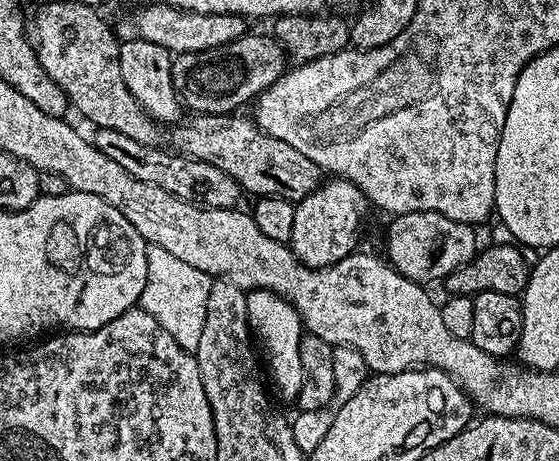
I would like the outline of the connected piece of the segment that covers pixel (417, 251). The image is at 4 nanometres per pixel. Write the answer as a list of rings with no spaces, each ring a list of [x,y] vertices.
[[[412,211],[400,213],[393,218],[394,221],[386,229],[386,253],[389,264],[394,266],[398,273],[403,273],[410,281],[426,283],[426,280],[441,282],[456,267],[468,263],[478,254],[480,242],[475,226],[465,225],[456,219],[448,219],[448,215],[440,215],[436,211]]]

